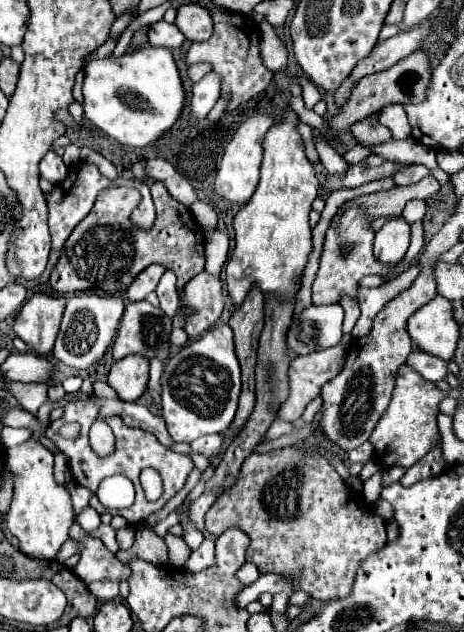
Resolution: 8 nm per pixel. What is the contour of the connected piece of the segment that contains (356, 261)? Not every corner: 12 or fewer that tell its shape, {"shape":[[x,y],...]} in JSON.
{"shape":[[364,208],[334,214],[312,304],[358,300],[358,280],[388,276]]}

